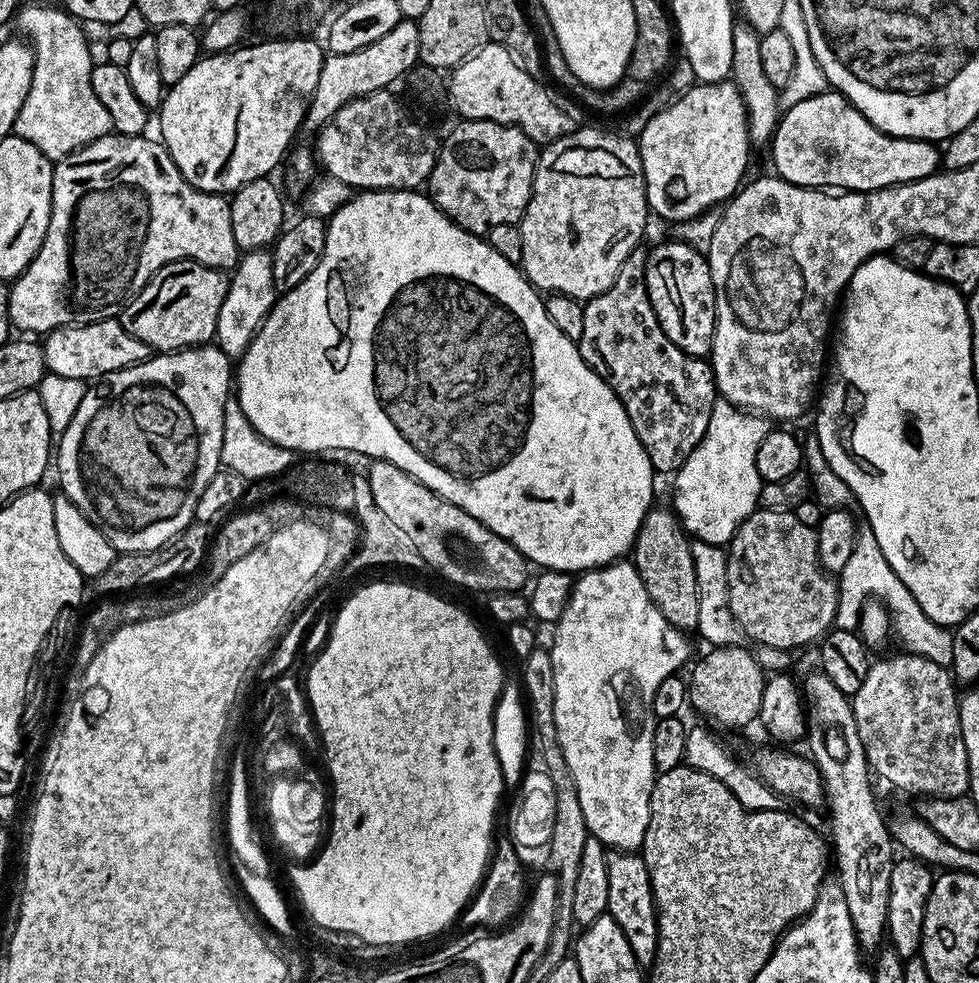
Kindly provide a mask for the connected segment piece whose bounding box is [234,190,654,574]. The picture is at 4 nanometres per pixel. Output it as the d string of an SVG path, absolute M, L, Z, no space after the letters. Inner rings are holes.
M420 190L402 192L357 191L351 200L347 200L338 211L327 217L326 223L328 226L326 246L322 250L322 258L318 262L318 266L314 266L314 270L310 270L310 274L306 274L306 278L301 284L294 286L294 290L283 293L277 299L268 312L268 317L264 319L262 326L256 331L256 337L250 342L250 346L245 350L243 356L239 357L238 367L234 372L234 399L242 406L242 414L246 414L250 426L254 426L254 430L258 430L258 434L262 434L262 438L290 449L293 454L324 452L327 448L341 448L344 452L357 452L358 455L368 456L367 458L372 460L390 462L394 466L398 466L398 470L406 470L406 474L410 474L418 482L425 484L431 492L436 492L454 506L458 506L474 518L478 518L478 522L482 522L490 530L494 530L494 534L510 541L533 565L541 564L539 566L541 569L579 574L593 568L603 568L605 564L614 564L617 560L625 559L631 553L633 544L636 543L636 536L640 532L640 527L649 508L653 507L654 504L654 500L652 500L652 476L654 477L652 463L642 446L642 442L638 442L638 434L626 414L622 401L614 394L614 390L610 390L606 381L584 361L577 341L566 338L566 334L562 334L562 330L558 330L558 326L554 326L554 322L550 322L550 314L546 314L541 293L533 288L532 283L528 281L523 271L517 265L506 262L506 258L502 258L502 254L498 254L498 250L489 246L487 239L467 232L465 228L460 228L454 224L451 218L446 216L441 208L436 207L436 203Z

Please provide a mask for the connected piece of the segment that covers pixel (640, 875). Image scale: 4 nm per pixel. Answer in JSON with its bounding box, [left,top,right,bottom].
[606,850,658,966]

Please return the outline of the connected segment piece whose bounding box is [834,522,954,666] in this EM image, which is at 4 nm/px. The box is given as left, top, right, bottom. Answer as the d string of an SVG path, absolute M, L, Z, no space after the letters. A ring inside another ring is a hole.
M866 522L857 523L854 550L846 566L838 573L840 593L838 594L838 610L835 612L834 626L855 629L859 622L863 604L873 598L879 600L888 609L891 617L891 631L905 644L907 651L913 656L930 658L930 662L951 665L954 658L954 642L952 632L947 627L930 618L918 606L914 594L906 590L906 582L894 574L894 566L886 562L886 554L882 554L882 546L878 546L878 538L874 538L874 530Z

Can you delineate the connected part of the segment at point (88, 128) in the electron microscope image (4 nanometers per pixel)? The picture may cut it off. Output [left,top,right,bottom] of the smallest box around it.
[14,4,113,162]

